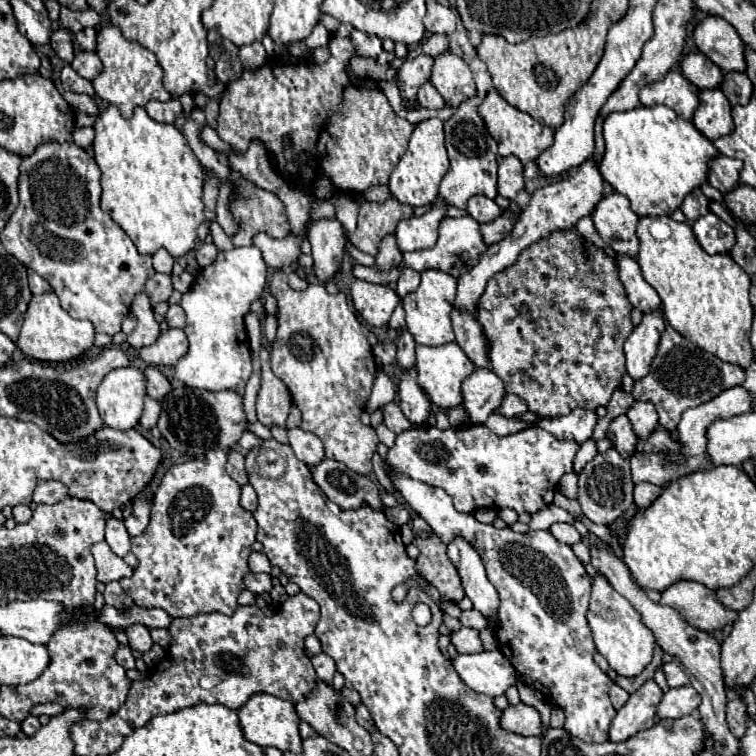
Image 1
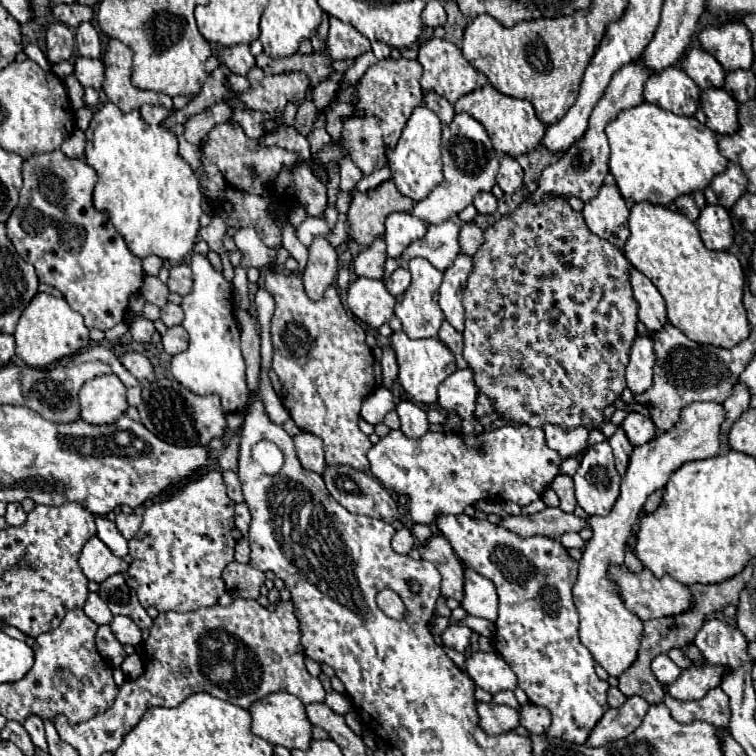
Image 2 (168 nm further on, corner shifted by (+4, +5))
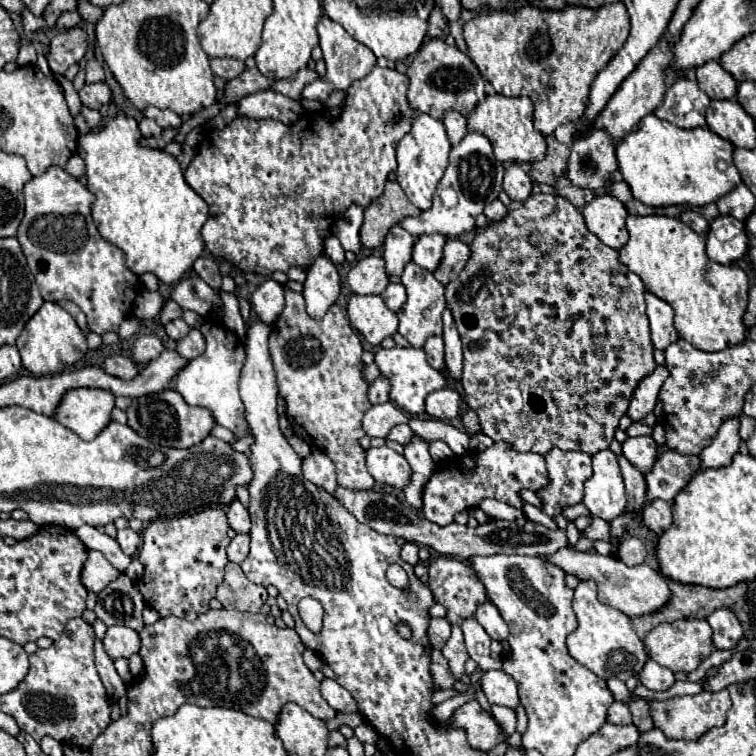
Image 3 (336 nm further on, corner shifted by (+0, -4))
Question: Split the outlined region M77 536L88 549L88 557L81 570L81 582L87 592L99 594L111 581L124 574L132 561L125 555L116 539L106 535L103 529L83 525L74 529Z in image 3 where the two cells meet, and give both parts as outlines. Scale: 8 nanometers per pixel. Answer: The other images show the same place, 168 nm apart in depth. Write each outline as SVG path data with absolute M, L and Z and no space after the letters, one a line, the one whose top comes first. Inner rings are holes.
M91 525L78 527L78 529L73 530L73 533L88 550L100 551L120 574L125 573L132 561L132 557L123 553L115 538L106 535L103 529L91 527Z
M88 550L88 557L81 570L81 582L87 592L99 594L111 581L120 577L119 571L109 563L103 553Z

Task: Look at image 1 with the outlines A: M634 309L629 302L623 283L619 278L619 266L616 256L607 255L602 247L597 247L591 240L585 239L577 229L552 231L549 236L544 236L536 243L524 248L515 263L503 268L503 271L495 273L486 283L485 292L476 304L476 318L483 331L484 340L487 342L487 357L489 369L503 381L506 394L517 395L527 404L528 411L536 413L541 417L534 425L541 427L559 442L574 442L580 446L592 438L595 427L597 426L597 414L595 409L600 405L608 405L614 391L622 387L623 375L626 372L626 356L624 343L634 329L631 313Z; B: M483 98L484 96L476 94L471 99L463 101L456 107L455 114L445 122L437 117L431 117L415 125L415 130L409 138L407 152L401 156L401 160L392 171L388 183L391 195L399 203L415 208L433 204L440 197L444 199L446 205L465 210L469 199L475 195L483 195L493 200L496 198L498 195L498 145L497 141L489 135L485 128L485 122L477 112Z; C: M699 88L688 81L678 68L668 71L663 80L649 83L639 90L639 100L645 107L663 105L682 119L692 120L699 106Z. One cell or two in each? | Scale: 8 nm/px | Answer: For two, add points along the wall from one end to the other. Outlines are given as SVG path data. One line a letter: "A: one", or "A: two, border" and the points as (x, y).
A: two, border (594, 410), (578, 407), (561, 417), (553, 419), (542, 418)
B: two, border (444, 122), (444, 146), (449, 166), (440, 179), (437, 190), (439, 196)
C: one

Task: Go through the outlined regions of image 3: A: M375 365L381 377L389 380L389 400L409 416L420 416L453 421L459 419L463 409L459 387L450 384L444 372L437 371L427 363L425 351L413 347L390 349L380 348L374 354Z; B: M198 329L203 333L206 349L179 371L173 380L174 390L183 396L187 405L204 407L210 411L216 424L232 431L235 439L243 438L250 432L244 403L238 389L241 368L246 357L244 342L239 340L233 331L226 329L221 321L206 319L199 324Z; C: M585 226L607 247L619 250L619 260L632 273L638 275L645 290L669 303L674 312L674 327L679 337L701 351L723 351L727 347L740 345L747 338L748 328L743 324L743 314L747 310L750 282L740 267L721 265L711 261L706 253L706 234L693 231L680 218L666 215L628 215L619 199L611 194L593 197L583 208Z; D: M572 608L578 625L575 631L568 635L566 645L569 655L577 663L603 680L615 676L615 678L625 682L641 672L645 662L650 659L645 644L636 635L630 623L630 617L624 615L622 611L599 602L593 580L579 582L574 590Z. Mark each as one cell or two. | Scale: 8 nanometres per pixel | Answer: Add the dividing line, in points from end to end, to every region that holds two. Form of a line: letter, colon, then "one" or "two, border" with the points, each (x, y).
A: two, border (450, 384), (433, 390), (425, 398), (423, 407), (425, 416)
B: one
C: two, border (628, 215), (625, 219), (628, 239), (619, 250)
D: one

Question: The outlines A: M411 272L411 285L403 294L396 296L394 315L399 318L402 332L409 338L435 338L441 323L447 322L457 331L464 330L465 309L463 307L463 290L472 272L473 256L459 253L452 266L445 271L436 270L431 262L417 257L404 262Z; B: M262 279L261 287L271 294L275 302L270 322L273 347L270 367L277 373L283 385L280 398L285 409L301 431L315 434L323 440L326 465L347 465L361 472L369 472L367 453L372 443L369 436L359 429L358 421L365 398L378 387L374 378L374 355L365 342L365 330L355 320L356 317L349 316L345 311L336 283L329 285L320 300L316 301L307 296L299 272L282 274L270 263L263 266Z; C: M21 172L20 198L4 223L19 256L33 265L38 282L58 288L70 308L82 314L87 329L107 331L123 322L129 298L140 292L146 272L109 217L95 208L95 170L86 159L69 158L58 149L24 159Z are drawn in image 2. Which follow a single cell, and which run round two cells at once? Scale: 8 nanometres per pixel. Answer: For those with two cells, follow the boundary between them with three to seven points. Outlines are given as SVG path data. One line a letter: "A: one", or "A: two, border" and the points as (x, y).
A: two, border (444, 271), (439, 287), (438, 304), (446, 318)
B: one
C: one

